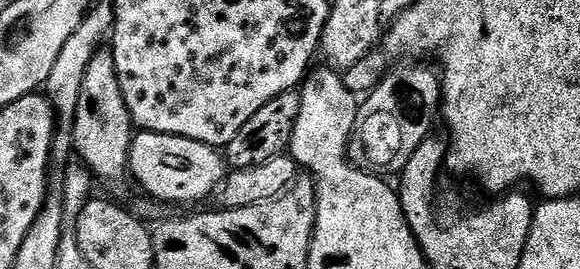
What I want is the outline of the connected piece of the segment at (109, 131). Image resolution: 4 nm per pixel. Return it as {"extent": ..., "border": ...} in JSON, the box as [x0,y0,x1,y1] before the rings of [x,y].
{"extent":[72,47,134,181],"border":[[[101,47],[90,59],[86,75],[82,75],[82,92],[78,95],[78,115],[74,119],[72,144],[79,160],[97,180],[120,181],[129,172],[128,153],[132,149],[134,126],[132,116],[122,99],[118,71],[114,67],[111,48]]]}

